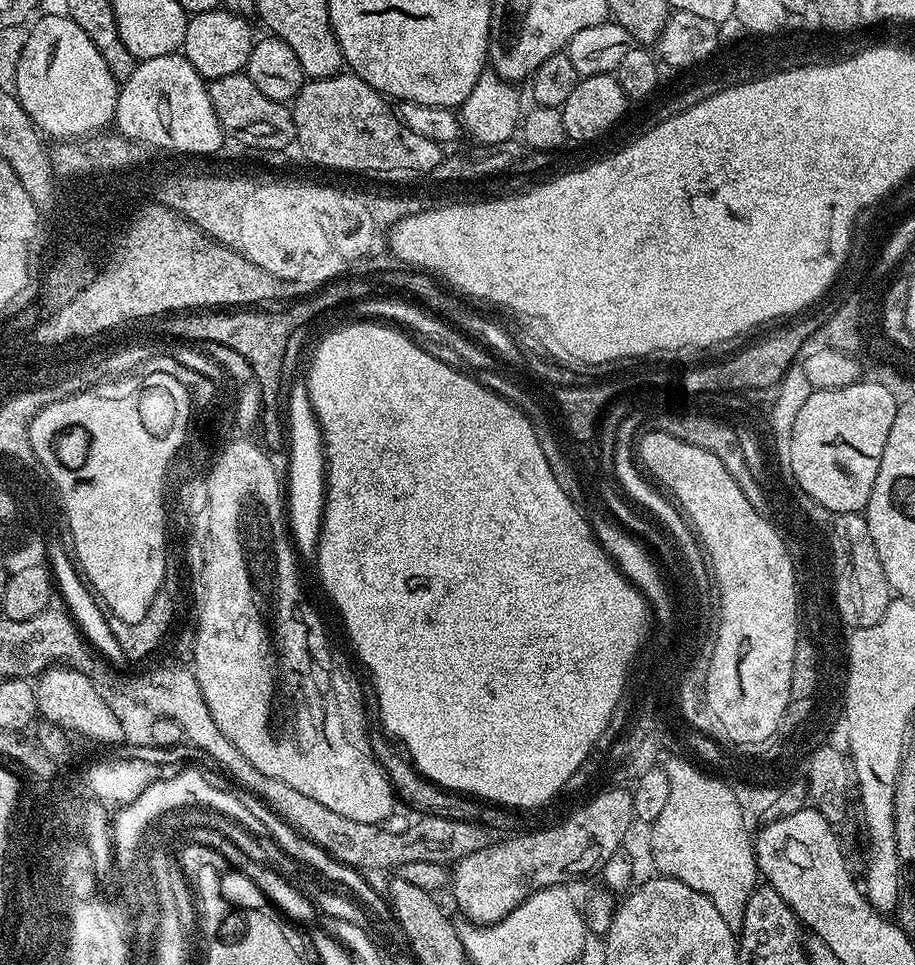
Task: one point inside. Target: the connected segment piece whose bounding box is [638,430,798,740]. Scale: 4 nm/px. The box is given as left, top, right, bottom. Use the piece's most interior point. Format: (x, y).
(750, 687)

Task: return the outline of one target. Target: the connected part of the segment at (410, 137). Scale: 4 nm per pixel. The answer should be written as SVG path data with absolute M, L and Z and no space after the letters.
M341 74L321 80L308 80L300 88L296 99L291 101L290 107L296 127L295 147L300 147L301 154L312 164L321 164L324 168L337 168L340 172L424 172L424 174L432 173L440 165L441 145L406 127L394 111L393 105L358 75Z

